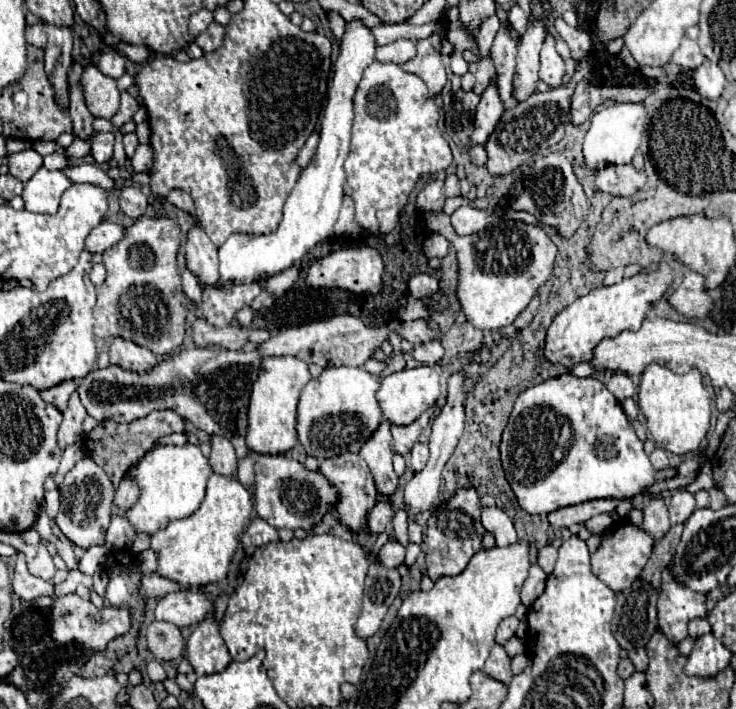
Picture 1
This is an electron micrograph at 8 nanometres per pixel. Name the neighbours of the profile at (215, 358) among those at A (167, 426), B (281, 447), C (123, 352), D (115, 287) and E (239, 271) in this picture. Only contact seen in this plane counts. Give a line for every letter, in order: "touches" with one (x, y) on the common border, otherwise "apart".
A: touches (146, 415)
B: touches (248, 404)
C: touches (134, 371)
D: touches (172, 354)
E: apart

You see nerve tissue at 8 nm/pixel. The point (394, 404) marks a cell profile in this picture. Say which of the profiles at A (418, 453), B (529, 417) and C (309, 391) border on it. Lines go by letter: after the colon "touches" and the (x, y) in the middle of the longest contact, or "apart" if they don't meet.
A: apart
B: apart
C: touches (377, 400)

